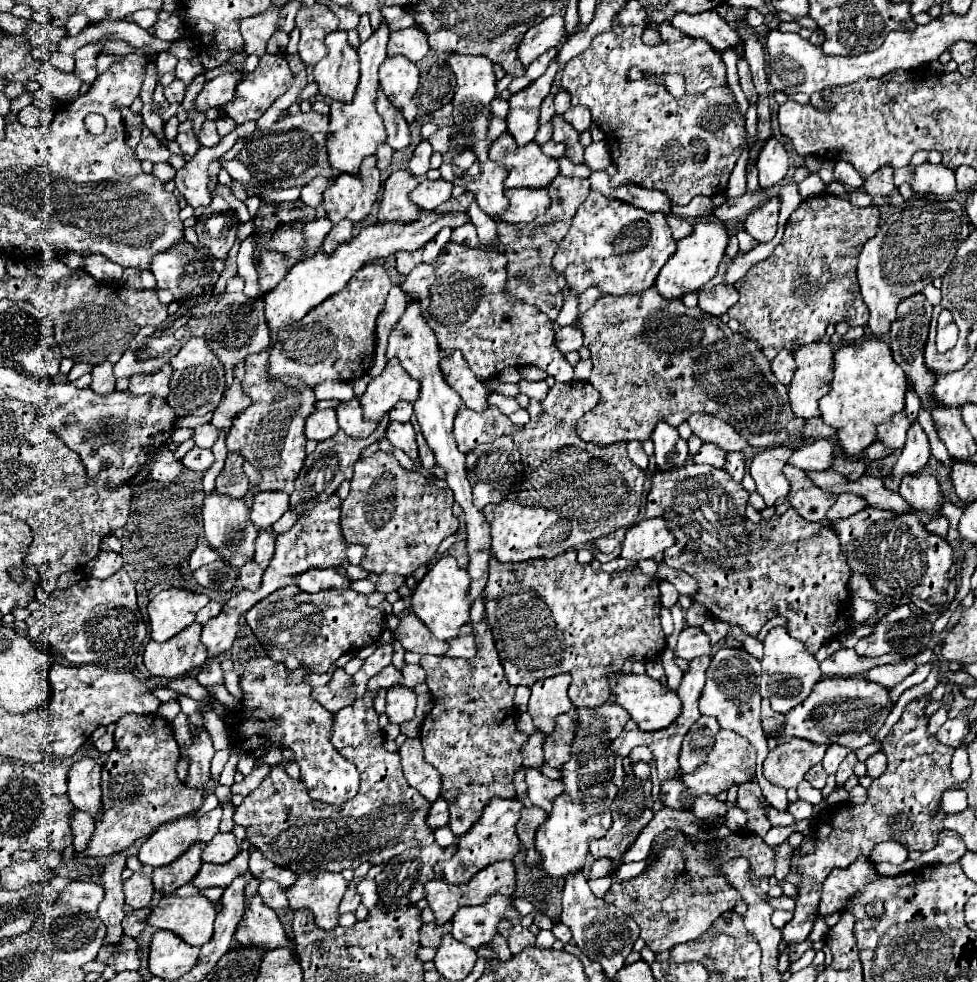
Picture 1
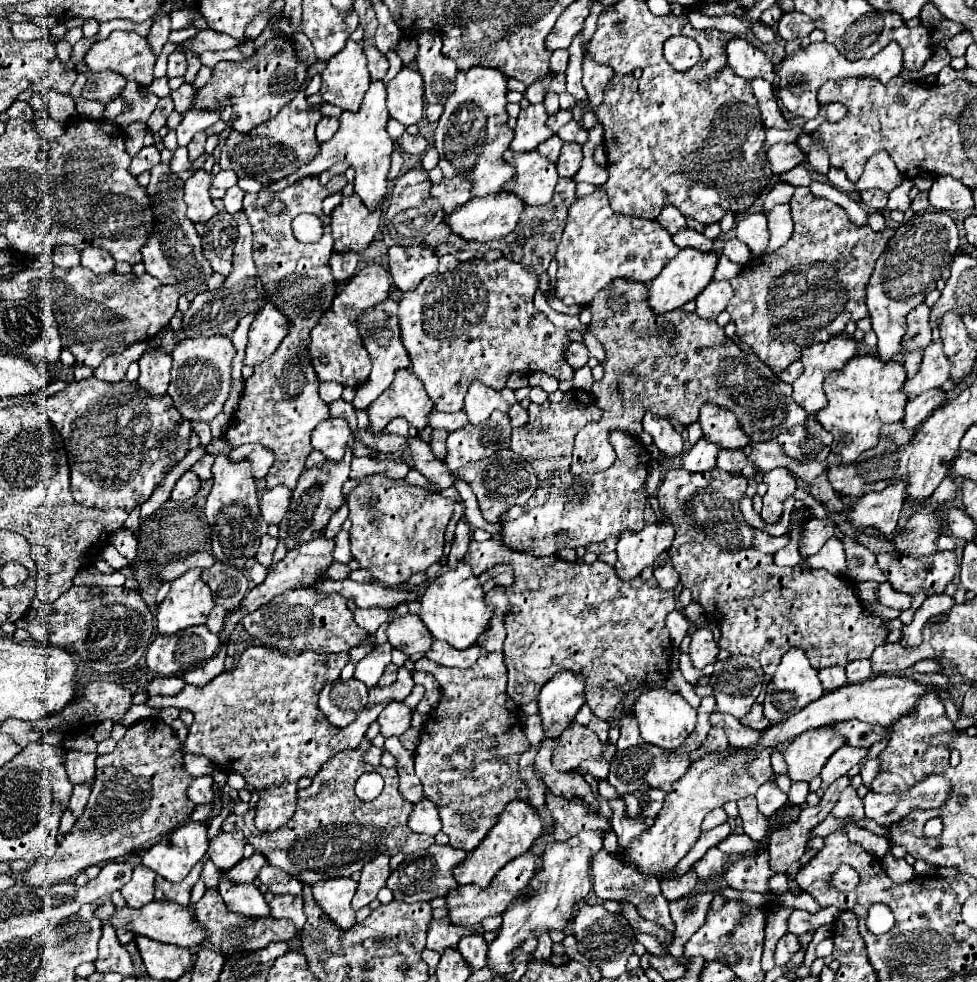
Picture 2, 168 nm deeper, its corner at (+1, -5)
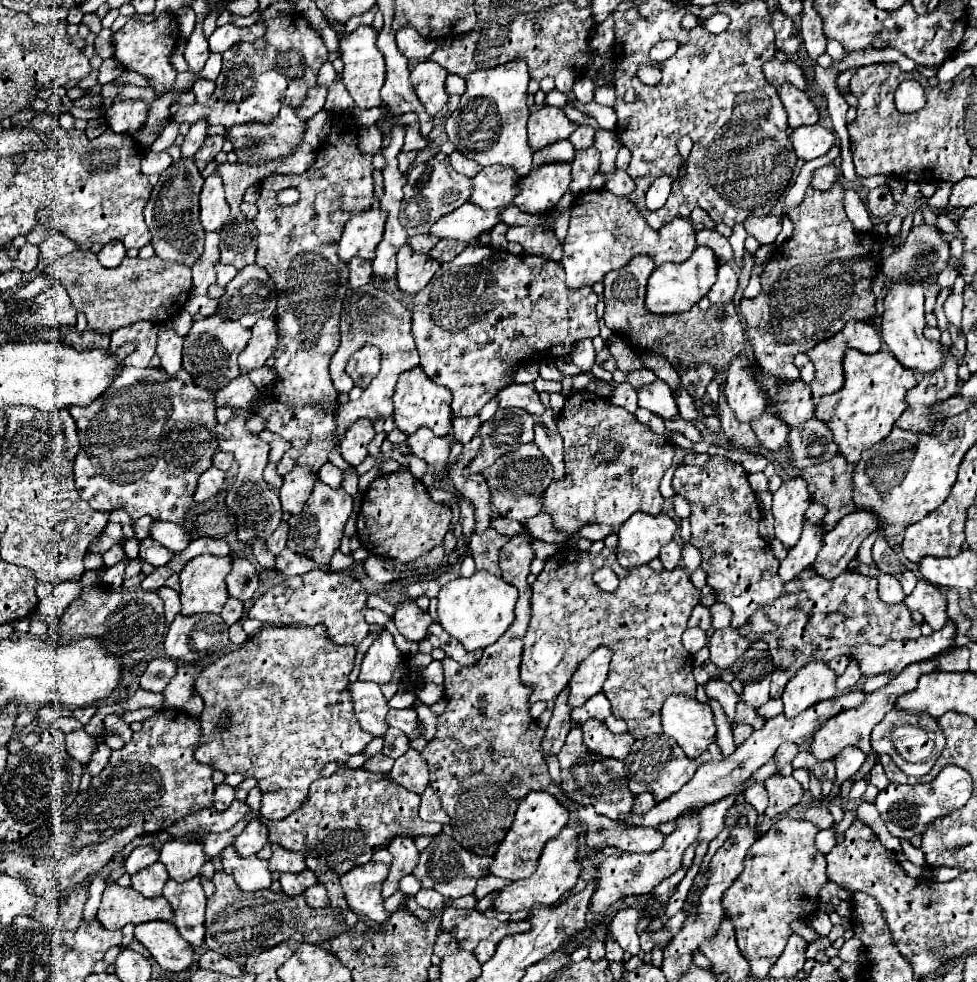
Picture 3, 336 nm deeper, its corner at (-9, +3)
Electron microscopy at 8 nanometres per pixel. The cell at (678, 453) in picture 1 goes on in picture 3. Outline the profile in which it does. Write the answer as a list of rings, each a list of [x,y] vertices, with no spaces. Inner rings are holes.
[[[656,379],[654,383],[638,391],[638,407],[648,409],[662,419],[674,419],[678,415],[678,407],[676,407],[670,387],[660,379]]]

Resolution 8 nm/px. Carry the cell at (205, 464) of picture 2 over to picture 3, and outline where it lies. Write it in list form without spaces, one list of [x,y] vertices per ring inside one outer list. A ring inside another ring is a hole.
[[[222,451],[214,453],[214,457],[212,457],[212,465],[214,465],[216,469],[222,469],[222,471],[228,471],[230,465],[232,465],[232,461],[234,461],[232,453],[222,453]]]

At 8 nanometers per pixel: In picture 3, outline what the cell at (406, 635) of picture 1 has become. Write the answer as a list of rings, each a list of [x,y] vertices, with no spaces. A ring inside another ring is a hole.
[[[408,599],[396,605],[394,623],[406,639],[422,641],[424,637],[428,637],[428,627],[434,623],[434,619],[426,611],[422,611],[414,601]]]

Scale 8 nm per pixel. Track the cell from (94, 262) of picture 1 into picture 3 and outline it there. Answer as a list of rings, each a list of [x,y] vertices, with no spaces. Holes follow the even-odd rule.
[[[110,241],[102,247],[102,251],[98,253],[98,261],[104,265],[104,267],[116,267],[122,263],[122,259],[126,257],[126,249],[120,241]]]

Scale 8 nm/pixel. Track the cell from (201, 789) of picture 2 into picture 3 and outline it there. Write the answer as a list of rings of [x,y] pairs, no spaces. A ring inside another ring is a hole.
[[[226,783],[216,785],[214,789],[214,809],[216,811],[224,811],[232,803],[232,799],[234,799],[234,789],[230,785]]]

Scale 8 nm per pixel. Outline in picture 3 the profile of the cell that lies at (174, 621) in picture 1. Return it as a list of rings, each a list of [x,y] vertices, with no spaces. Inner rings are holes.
[[[200,555],[180,573],[180,615],[220,613],[228,601],[224,577],[230,573],[232,557]]]

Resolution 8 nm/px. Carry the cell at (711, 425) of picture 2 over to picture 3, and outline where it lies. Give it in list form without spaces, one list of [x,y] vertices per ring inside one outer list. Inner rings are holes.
[[[736,357],[726,373],[728,375],[724,385],[724,397],[728,401],[728,407],[734,411],[736,419],[740,423],[758,419],[766,411],[766,399],[764,391],[756,385],[752,377],[750,359]]]

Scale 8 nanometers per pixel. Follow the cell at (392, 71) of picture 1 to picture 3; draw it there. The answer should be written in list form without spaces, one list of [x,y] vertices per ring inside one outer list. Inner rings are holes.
[[[420,61],[410,73],[412,87],[416,91],[416,97],[420,99],[426,113],[432,117],[446,105],[448,95],[444,91],[444,77],[448,75],[446,69],[442,69],[434,61]]]

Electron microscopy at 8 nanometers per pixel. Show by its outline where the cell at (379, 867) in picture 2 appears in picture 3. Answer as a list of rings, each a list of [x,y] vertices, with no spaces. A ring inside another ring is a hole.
[[[394,837],[386,849],[394,857],[394,861],[392,861],[390,873],[382,885],[382,897],[384,899],[398,891],[398,881],[404,875],[410,875],[418,863],[418,849],[416,849],[412,837]]]

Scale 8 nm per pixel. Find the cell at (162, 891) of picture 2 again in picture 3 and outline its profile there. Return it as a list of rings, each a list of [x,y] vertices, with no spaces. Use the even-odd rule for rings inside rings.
[[[194,877],[192,881],[184,883],[168,879],[162,895],[170,901],[174,909],[174,925],[180,931],[180,935],[192,947],[198,947],[204,941],[204,907],[206,907],[200,877]]]

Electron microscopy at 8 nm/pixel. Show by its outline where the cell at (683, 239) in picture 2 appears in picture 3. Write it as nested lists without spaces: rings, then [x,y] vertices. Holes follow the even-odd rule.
[[[712,229],[696,231],[696,243],[704,245],[704,247],[710,247],[720,261],[726,261],[726,259],[732,257],[732,247],[730,247],[728,239],[722,237],[718,231],[712,231]]]

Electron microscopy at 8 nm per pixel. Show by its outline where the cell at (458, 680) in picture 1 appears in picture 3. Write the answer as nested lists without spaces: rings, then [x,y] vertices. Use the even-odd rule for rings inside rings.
[[[522,533],[518,537],[512,537],[500,551],[500,571],[502,579],[508,581],[512,587],[520,591],[518,603],[516,603],[516,619],[506,629],[504,637],[500,637],[496,643],[488,645],[484,649],[482,659],[476,665],[462,667],[450,657],[442,659],[444,667],[444,699],[446,699],[446,711],[438,717],[436,735],[432,741],[428,741],[426,749],[422,751],[422,759],[428,763],[430,769],[430,787],[440,797],[440,803],[444,805],[444,811],[450,817],[450,825],[454,829],[454,839],[464,845],[464,849],[476,853],[476,855],[492,855],[500,841],[504,839],[508,827],[512,825],[512,817],[516,813],[516,807],[530,791],[546,791],[550,785],[548,767],[544,763],[540,741],[544,737],[544,729],[530,717],[528,709],[528,697],[530,687],[522,685],[518,677],[520,657],[522,657],[522,637],[528,629],[530,621],[530,585],[526,583],[526,577],[530,573],[530,561],[534,559],[534,551],[530,547],[530,535]]]

